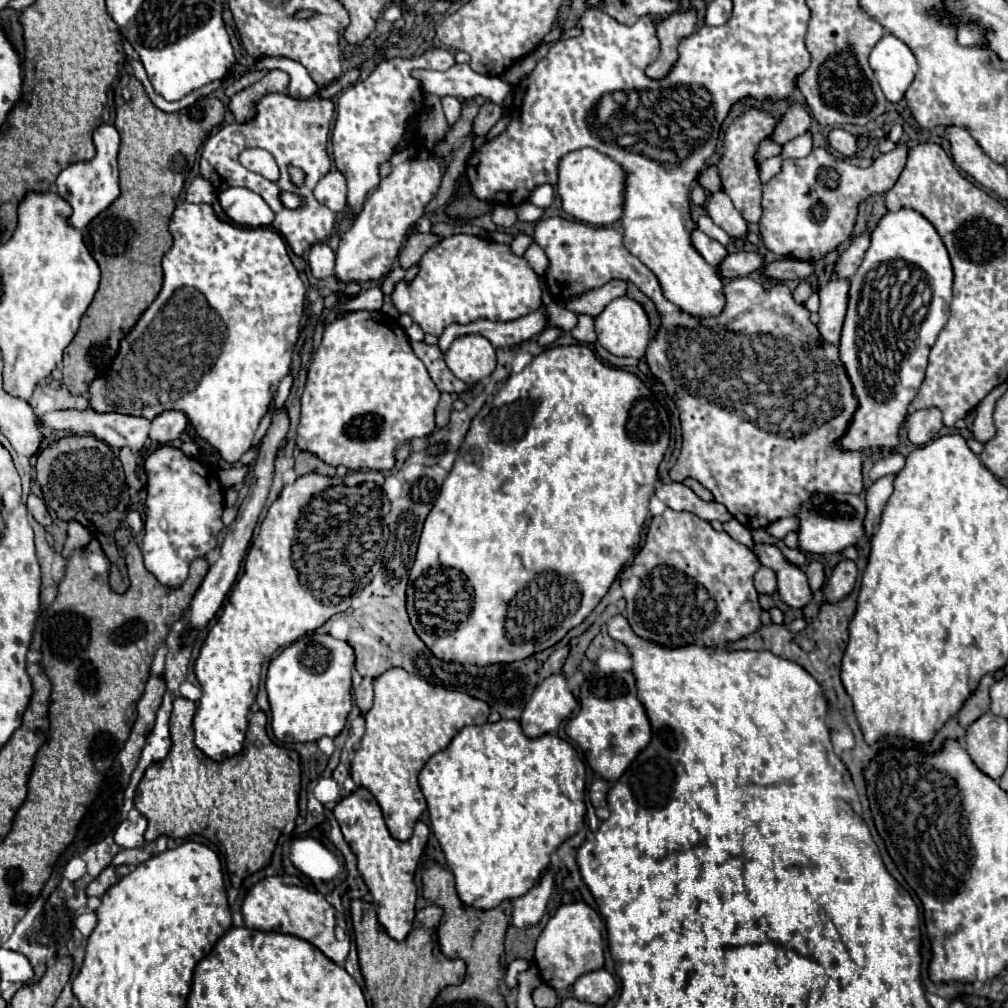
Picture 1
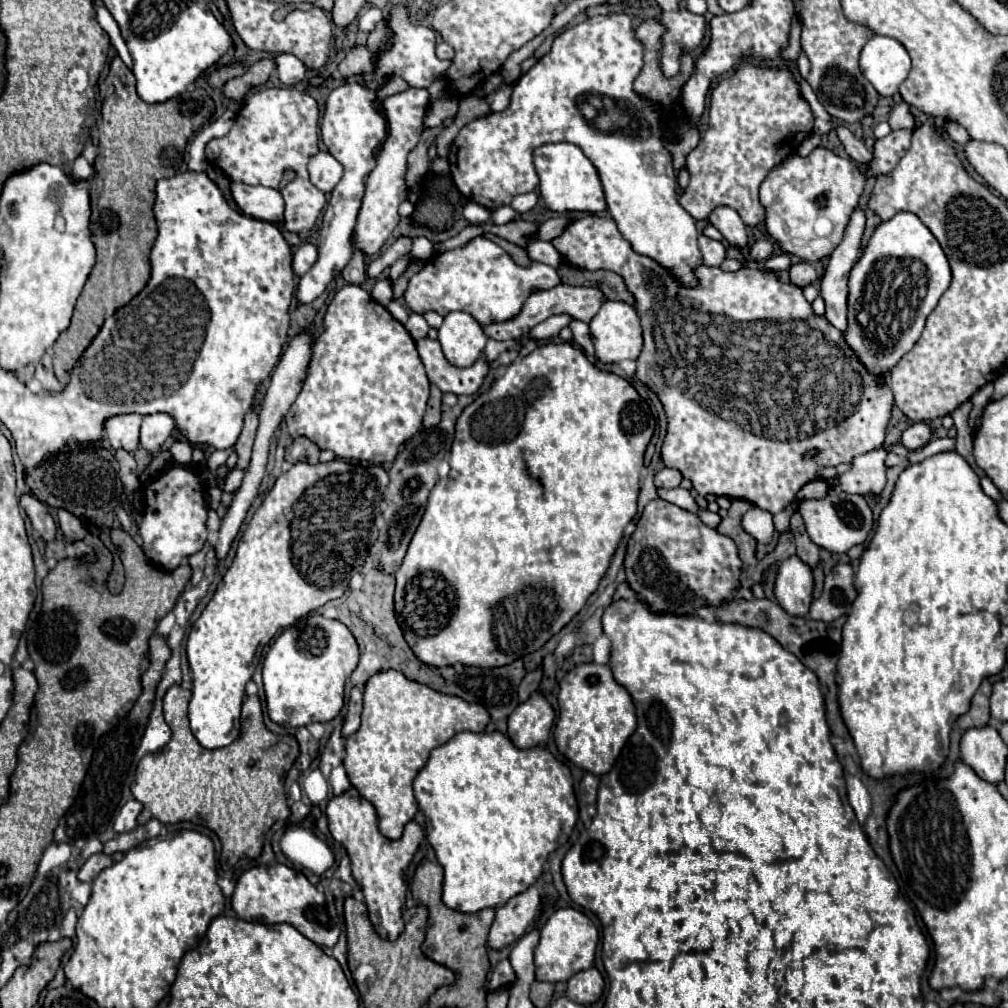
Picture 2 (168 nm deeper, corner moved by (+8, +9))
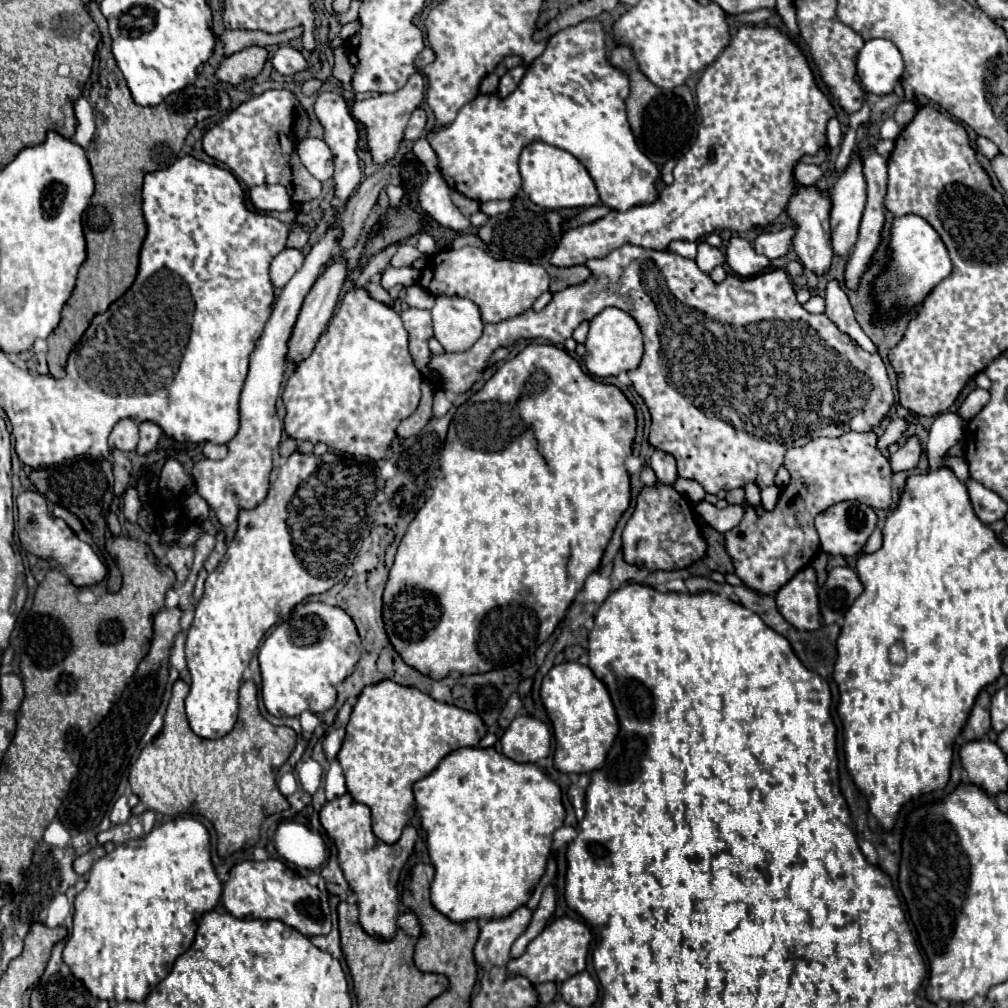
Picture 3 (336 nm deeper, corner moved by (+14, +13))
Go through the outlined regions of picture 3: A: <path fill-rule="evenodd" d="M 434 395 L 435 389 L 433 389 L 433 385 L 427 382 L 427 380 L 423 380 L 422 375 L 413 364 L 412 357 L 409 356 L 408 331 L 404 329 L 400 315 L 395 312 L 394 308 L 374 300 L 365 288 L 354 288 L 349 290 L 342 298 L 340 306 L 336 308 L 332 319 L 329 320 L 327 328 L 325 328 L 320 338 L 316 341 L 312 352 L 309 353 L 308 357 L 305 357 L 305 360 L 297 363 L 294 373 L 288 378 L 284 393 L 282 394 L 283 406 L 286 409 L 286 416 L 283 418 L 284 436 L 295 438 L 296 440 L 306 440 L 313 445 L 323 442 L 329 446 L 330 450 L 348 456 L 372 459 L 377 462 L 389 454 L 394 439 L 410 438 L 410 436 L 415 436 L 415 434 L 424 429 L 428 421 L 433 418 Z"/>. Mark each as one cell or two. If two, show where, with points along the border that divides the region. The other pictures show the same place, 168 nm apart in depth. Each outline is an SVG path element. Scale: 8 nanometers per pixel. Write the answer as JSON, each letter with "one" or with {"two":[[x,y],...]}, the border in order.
{"A":{"two":[[423,380],[420,385],[420,398],[417,408],[395,428],[396,437]]}}

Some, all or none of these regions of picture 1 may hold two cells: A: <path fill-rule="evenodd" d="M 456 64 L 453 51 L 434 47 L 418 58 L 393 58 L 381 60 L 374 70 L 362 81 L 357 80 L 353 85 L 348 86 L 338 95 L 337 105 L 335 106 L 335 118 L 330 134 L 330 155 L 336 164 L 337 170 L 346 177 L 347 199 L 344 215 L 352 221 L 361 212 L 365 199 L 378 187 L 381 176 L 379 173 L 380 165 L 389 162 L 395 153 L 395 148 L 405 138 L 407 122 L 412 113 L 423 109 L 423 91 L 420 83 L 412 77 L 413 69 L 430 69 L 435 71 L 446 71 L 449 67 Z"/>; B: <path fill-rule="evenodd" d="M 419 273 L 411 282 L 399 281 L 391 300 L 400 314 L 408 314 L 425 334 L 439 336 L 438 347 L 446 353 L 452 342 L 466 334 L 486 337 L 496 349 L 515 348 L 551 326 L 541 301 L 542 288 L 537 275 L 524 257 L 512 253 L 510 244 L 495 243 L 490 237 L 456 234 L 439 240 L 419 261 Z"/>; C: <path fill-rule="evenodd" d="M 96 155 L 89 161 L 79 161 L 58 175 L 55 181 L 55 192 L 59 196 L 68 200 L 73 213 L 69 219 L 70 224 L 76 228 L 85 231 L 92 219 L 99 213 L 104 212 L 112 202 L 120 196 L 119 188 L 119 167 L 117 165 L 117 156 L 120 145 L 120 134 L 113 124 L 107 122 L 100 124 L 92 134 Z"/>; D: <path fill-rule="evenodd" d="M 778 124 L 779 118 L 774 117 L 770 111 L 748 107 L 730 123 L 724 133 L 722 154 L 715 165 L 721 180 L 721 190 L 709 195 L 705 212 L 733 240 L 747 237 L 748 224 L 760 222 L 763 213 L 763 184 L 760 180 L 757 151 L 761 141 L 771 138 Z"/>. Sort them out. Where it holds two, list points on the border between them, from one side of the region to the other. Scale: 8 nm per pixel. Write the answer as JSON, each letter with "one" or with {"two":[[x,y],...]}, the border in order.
{"A":"one","B":{"two":[[543,306],[514,320],[482,318],[465,324],[454,322],[438,335]]},"C":"one","D":{"two":[[720,190],[731,200],[733,206],[748,223]]}}

